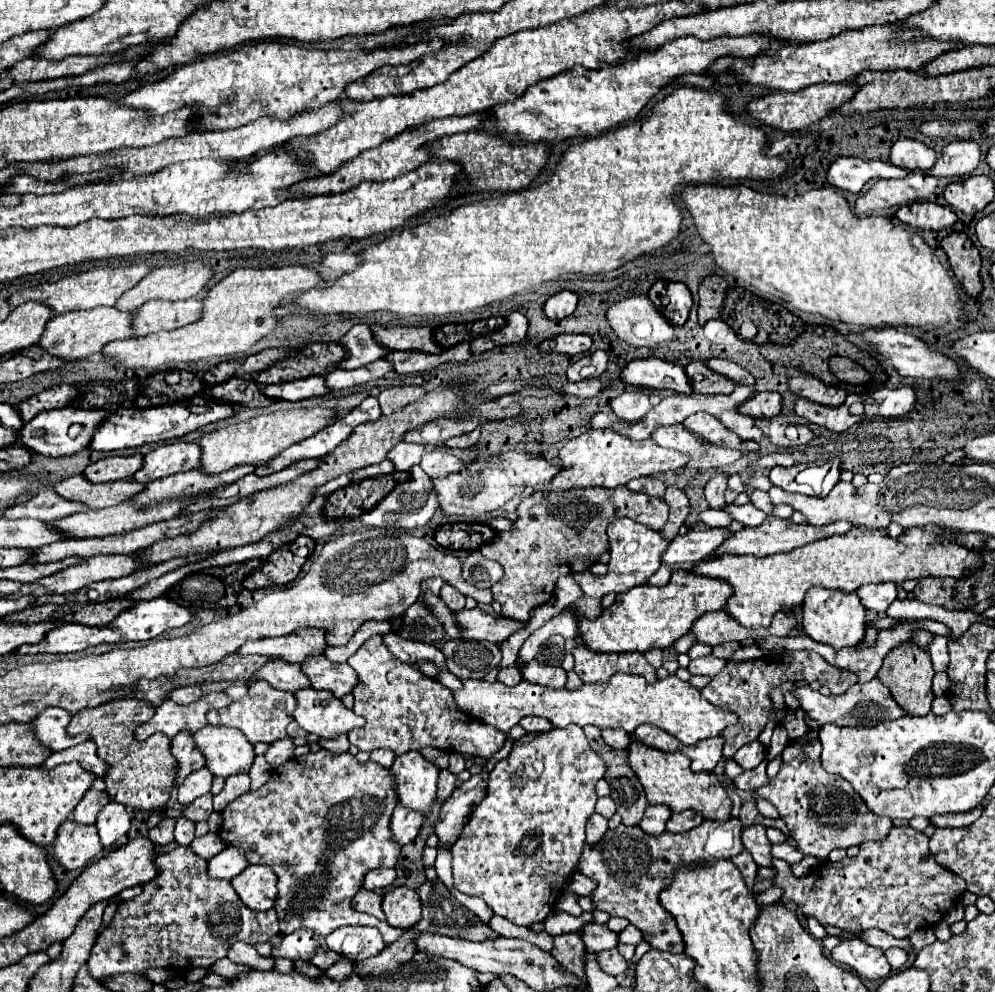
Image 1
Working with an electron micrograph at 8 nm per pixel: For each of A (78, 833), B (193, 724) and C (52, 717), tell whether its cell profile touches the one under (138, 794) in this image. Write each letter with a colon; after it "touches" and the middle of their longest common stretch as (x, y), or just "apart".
A: apart
B: touches (153, 733)
C: touches (76, 734)

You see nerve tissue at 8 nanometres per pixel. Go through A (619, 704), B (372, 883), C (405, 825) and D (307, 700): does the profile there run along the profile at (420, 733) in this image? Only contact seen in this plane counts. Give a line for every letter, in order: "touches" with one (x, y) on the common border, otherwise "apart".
A: touches (474, 716)
B: apart
C: apart
D: touches (358, 715)

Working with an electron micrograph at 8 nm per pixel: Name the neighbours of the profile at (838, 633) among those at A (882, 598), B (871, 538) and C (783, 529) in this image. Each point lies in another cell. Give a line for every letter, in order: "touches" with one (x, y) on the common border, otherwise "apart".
A: touches (860, 601)
B: touches (827, 588)
C: apart

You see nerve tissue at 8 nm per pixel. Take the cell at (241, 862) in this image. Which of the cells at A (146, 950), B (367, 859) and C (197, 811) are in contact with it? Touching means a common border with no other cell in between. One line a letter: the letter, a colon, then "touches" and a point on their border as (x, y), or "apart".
A: touches (213, 877)
B: touches (243, 852)
C: apart

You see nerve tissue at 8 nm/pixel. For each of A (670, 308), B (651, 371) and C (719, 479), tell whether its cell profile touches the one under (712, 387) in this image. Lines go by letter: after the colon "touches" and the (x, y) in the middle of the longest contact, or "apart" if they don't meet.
A: apart
B: touches (689, 379)
C: apart

